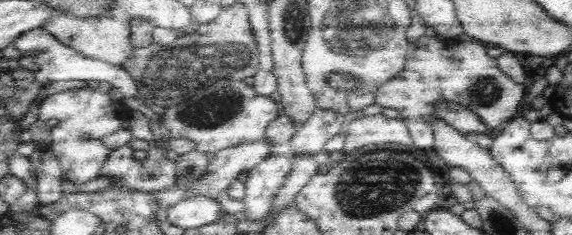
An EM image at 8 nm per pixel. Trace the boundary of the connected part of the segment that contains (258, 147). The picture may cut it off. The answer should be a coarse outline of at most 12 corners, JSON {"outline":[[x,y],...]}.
{"outline":[[267,139],[217,151],[193,193],[215,197],[228,214],[242,202],[226,189],[279,148]]}

